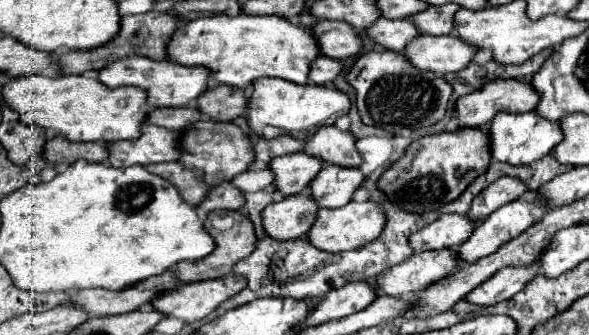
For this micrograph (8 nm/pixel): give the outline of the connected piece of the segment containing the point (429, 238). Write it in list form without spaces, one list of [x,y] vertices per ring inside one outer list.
[[[442,214],[438,220],[428,224],[426,228],[414,232],[408,240],[414,252],[424,250],[440,250],[450,248],[456,250],[462,242],[466,242],[472,234],[476,224],[468,216],[458,214]]]

